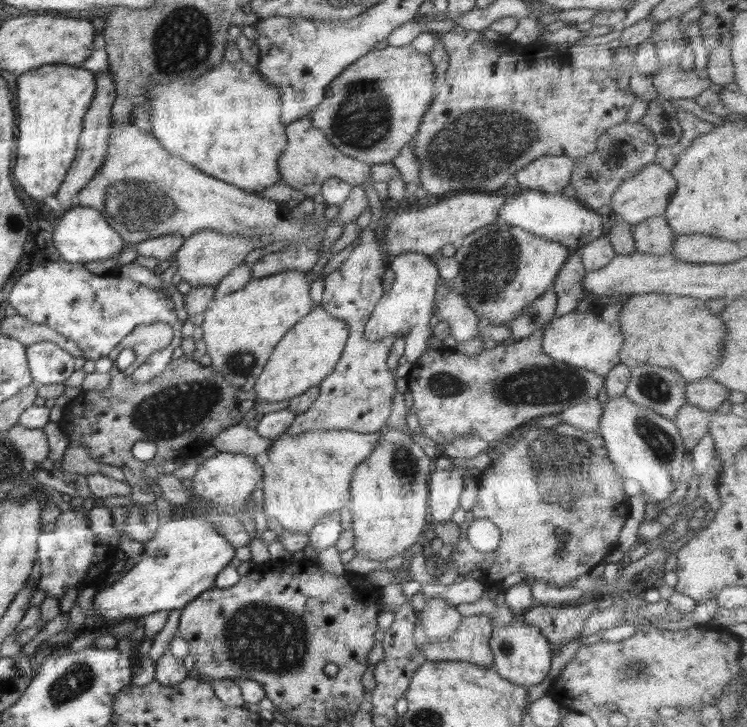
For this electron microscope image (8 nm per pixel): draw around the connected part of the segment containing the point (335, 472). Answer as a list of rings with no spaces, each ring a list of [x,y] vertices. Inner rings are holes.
[[[336,429],[311,430],[297,435],[283,433],[279,436],[279,441],[265,452],[261,462],[264,474],[260,483],[264,492],[266,515],[278,520],[280,526],[287,531],[308,533],[324,517],[340,513],[344,508],[344,498],[351,487],[354,469],[370,456],[376,445],[379,445],[379,431],[362,434],[348,429]]]

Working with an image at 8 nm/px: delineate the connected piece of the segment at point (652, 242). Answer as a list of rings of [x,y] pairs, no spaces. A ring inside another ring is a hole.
[[[663,215],[647,218],[632,229],[634,246],[638,252],[656,256],[670,254],[676,233],[668,226]]]

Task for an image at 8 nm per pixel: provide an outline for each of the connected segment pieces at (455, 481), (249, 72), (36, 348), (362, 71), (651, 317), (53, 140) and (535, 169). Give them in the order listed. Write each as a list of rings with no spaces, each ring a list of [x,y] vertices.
[[[456,462],[452,470],[434,469],[429,476],[428,512],[432,515],[432,522],[449,520],[454,510],[460,507],[459,498],[466,469],[464,463]]]
[[[242,58],[235,62],[223,60],[196,80],[154,83],[147,92],[152,126],[150,133],[170,154],[182,156],[182,160],[204,174],[258,193],[281,180],[277,160],[287,145],[285,124],[280,120],[281,92],[277,86],[262,80],[262,74],[250,62]]]
[[[41,341],[26,347],[26,357],[33,382],[39,386],[64,383],[76,370],[75,358],[52,342]]]
[[[406,44],[406,46],[390,46],[387,45],[384,49],[373,49],[368,54],[358,58],[356,62],[345,68],[344,72],[340,74],[334,81],[330,81],[327,86],[326,94],[322,99],[322,102],[316,107],[316,110],[309,114],[311,123],[314,128],[320,129],[327,138],[327,141],[334,147],[336,147],[342,154],[359,160],[360,162],[368,163],[370,165],[387,163],[401,151],[403,146],[406,146],[413,137],[417,134],[420,123],[429,109],[433,97],[435,96],[435,83],[434,81],[434,69],[435,66],[431,63],[431,57],[421,52],[418,52],[412,45]]]
[[[663,293],[629,295],[618,321],[625,341],[619,358],[629,367],[644,363],[671,367],[689,383],[708,377],[722,360],[726,325],[709,312],[702,299]]]
[[[60,63],[40,66],[38,70],[16,78],[20,148],[16,148],[16,166],[12,174],[33,200],[44,201],[55,195],[75,161],[83,118],[95,95],[95,81],[93,72]]]
[[[546,155],[519,170],[515,177],[524,188],[562,193],[570,184],[574,163],[575,159],[566,155]]]

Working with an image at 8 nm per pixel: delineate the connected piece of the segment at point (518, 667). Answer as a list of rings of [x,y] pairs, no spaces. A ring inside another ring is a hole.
[[[516,620],[505,627],[495,626],[492,638],[489,640],[493,654],[492,666],[502,678],[510,682],[526,687],[534,686],[542,682],[550,670],[552,654],[549,643],[536,625],[528,625]]]

